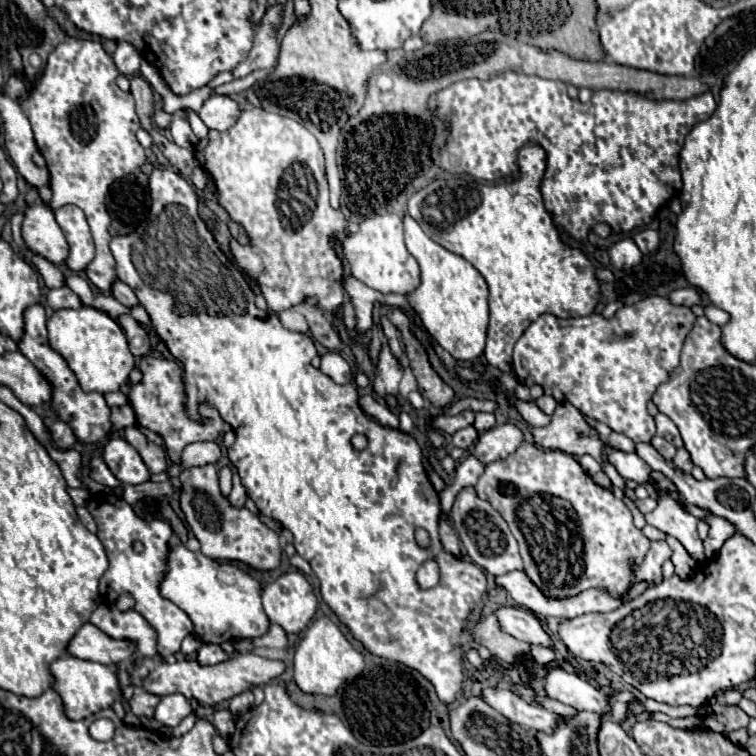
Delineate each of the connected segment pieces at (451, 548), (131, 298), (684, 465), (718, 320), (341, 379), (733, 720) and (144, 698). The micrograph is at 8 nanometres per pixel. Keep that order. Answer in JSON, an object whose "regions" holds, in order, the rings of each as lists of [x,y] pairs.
{"regions":[[[[439,522],[439,538],[441,538],[441,544],[443,544],[443,550],[453,554],[453,556],[461,556],[461,544],[459,544],[459,538],[455,534],[455,530],[447,524],[447,522]]],[[[115,278],[113,286],[111,286],[111,294],[113,294],[113,296],[115,296],[123,306],[127,306],[127,308],[131,308],[131,306],[139,304],[139,302],[137,302],[135,292],[133,292],[125,282],[121,282],[119,278]]],[[[677,448],[677,454],[675,454],[673,462],[675,462],[675,466],[677,466],[677,468],[681,468],[683,472],[691,472],[691,468],[693,468],[691,456],[687,454],[687,450],[685,450],[685,448]]],[[[713,304],[705,306],[705,316],[709,318],[709,322],[715,322],[717,326],[723,326],[723,324],[729,320],[729,314],[727,314],[725,310],[721,310],[721,308],[717,308],[717,306],[713,306]]],[[[325,354],[321,358],[321,370],[337,384],[349,383],[354,377],[351,367],[339,354]]],[[[717,706],[713,708],[713,716],[725,724],[727,732],[747,728],[749,724],[749,716],[739,706]]],[[[137,690],[135,696],[129,702],[131,712],[135,716],[147,716],[147,718],[153,716],[157,704],[159,704],[159,696],[153,696],[153,694],[147,694],[147,692],[141,692],[141,690]]]]}

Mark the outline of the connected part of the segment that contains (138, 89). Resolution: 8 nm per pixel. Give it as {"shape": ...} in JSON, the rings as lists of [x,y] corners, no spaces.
{"shape":[[[133,78],[131,80],[131,94],[135,98],[139,116],[143,116],[143,112],[147,112],[147,114],[153,112],[153,90],[151,90],[151,86],[149,86],[147,80]]]}

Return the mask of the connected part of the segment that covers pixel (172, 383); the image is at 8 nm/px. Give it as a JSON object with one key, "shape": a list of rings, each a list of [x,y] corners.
{"shape":[[[145,356],[139,362],[139,370],[143,374],[143,380],[139,384],[135,384],[129,392],[129,402],[135,410],[137,424],[163,436],[167,454],[173,462],[179,462],[181,450],[187,444],[199,442],[199,440],[217,440],[221,432],[229,430],[229,426],[221,420],[219,412],[213,408],[199,408],[199,416],[205,418],[205,422],[195,422],[193,418],[189,418],[189,414],[185,412],[187,394],[185,394],[183,380],[181,380],[181,368],[175,360]]]}

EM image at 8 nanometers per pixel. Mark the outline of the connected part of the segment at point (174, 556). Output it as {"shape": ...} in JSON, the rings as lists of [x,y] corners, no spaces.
{"shape":[[[183,544],[173,546],[167,554],[167,572],[159,582],[163,598],[175,602],[189,614],[195,624],[195,632],[203,642],[223,644],[233,638],[263,636],[269,628],[269,618],[261,606],[261,584],[247,572],[241,572],[235,564],[223,564],[191,552]]]}

